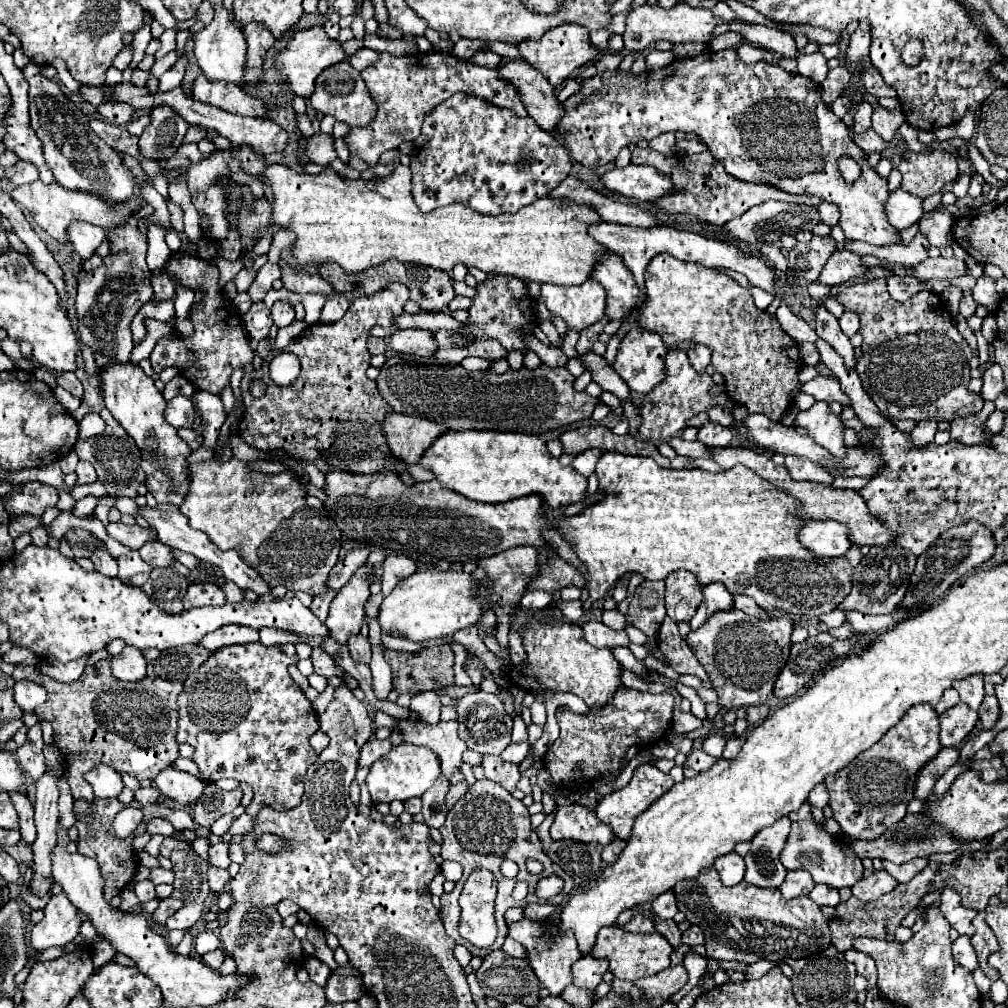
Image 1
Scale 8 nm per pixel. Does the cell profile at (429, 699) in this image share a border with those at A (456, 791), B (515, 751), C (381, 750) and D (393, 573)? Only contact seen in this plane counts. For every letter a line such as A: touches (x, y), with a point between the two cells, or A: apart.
A: apart
B: apart
C: apart
D: apart

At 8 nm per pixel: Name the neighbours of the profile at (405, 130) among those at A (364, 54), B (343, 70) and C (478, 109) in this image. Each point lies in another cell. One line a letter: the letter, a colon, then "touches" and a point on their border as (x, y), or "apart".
A: touches (372, 63)
B: touches (371, 99)
C: touches (475, 97)

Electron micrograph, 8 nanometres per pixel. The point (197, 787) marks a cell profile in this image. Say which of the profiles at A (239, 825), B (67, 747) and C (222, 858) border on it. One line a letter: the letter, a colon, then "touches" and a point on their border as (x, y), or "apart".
A: apart
B: touches (161, 771)
C: apart

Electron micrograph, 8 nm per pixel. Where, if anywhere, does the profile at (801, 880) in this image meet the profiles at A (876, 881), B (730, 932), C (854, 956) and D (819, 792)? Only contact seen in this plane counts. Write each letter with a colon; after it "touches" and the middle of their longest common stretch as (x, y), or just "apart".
A: apart
B: touches (789, 899)
C: apart
D: apart

